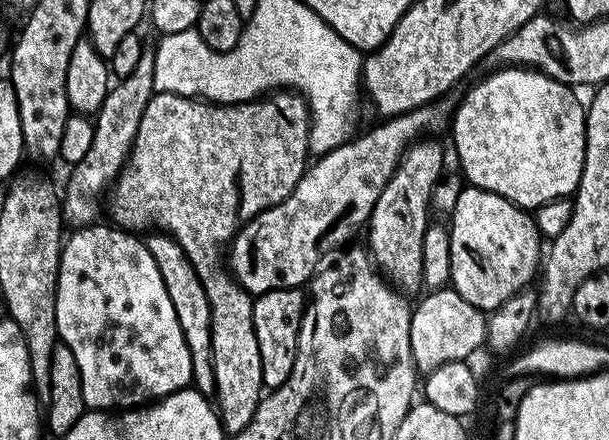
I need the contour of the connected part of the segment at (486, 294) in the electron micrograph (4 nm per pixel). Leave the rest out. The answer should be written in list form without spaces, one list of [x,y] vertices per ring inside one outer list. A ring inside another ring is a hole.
[[[463,187],[463,190],[455,197],[455,206],[451,209],[451,221],[449,220],[449,232],[451,235],[451,279],[450,284],[473,307],[484,311],[490,311],[501,307],[505,299],[509,299],[515,293],[521,292],[532,284],[531,276],[536,276],[541,265],[541,238],[535,218],[528,210],[520,209],[509,199],[505,199],[496,193],[490,193],[484,189]]]

